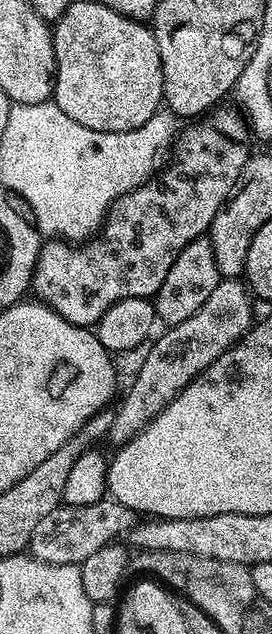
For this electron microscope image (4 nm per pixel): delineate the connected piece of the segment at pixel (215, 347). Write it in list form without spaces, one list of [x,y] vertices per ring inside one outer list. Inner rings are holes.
[[[222,278],[199,312],[187,316],[183,324],[162,329],[162,334],[152,339],[143,368],[139,368],[139,376],[128,383],[129,391],[113,413],[114,424],[107,435],[108,441],[113,441],[117,448],[131,441],[154,416],[171,404],[171,400],[175,400],[175,396],[179,396],[179,392],[183,392],[183,388],[187,388],[187,384],[195,381],[211,364],[215,364],[215,360],[219,360],[219,356],[223,356],[223,352],[249,333],[255,322],[253,303],[251,291],[244,281]]]

